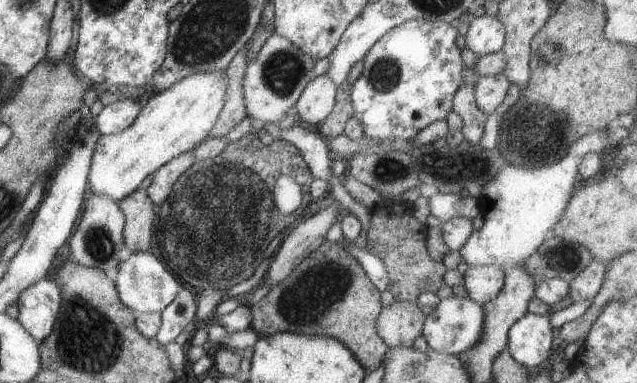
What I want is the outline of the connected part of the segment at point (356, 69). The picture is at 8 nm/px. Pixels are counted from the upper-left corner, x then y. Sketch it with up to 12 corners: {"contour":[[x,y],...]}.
{"contour":[[363,62],[351,66],[327,117],[316,126],[326,141],[343,134],[353,115],[350,89]]}

